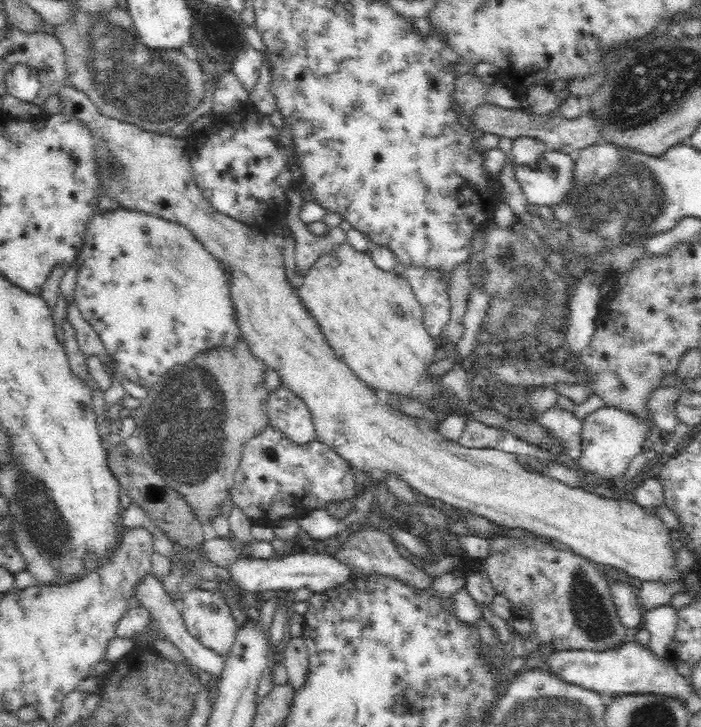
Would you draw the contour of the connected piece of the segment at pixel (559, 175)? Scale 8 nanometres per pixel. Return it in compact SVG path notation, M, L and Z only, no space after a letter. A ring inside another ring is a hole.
M548 149L534 165L510 164L510 177L520 185L526 202L556 204L570 187L572 164L569 153Z

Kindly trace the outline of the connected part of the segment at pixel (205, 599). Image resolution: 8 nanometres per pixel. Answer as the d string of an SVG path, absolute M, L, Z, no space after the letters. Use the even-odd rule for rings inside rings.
M191 590L183 595L178 608L186 630L207 649L215 650L218 654L226 656L234 642L236 628L239 624L235 621L233 609L225 595L220 590Z

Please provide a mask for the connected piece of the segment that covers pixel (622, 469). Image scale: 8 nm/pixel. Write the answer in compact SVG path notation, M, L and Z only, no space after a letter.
M616 407L599 408L584 419L584 434L581 440L583 455L579 458L580 465L594 482L615 482L615 479L624 475L634 456L645 450L652 427L654 420L646 411L634 414Z

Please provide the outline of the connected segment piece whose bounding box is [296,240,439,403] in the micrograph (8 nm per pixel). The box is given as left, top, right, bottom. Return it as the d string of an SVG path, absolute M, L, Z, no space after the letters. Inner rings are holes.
M347 240L346 242L340 242L340 244L332 244L330 248L322 250L320 256L316 258L316 262L312 264L310 270L304 275L304 284L300 285L296 290L297 296L300 298L302 305L306 308L306 311L316 320L320 331L323 333L324 338L336 358L342 363L346 364L360 380L363 380L367 385L375 387L376 389L384 389L389 391L390 394L403 392L404 394L410 394L412 397L418 398L421 402L426 403L427 398L431 396L437 396L439 394L432 394L430 388L432 384L436 382L437 378L428 377L426 375L426 369L433 363L433 357L435 356L435 342L430 338L425 327L423 326L423 309L416 294L406 279L405 273L400 274L398 270L391 269L389 271L382 270L374 261L370 254L356 250ZM399 305L402 308L402 316L398 316L394 311L394 307Z

